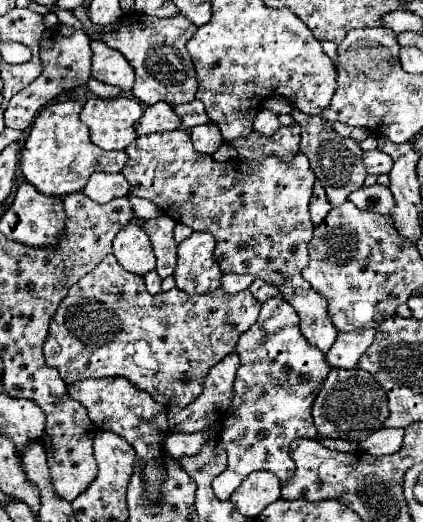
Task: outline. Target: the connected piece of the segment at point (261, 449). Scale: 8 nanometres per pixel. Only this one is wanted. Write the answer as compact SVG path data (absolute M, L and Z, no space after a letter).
M267 299L261 303L259 319L237 341L237 353L241 367L235 377L235 397L231 411L223 415L221 431L229 463L227 469L213 479L213 491L219 501L227 501L241 481L259 469L273 473L281 483L293 477L295 463L289 457L289 443L297 437L317 437L311 405L331 371L325 355L303 339L299 317L283 299Z

